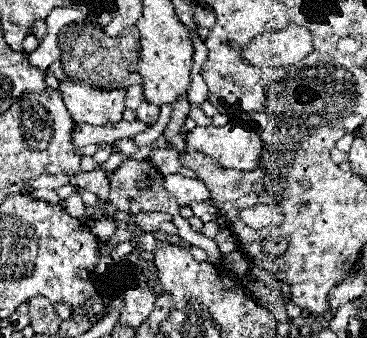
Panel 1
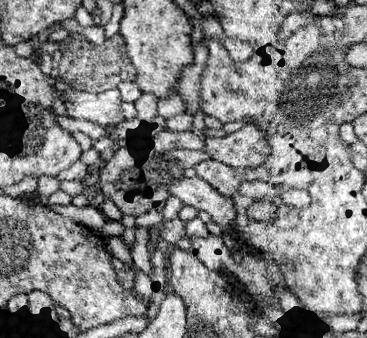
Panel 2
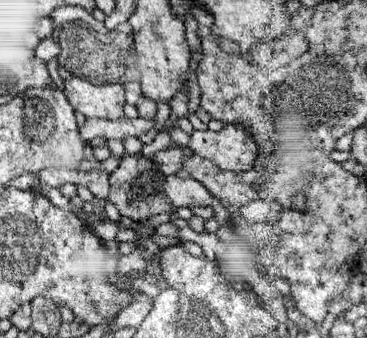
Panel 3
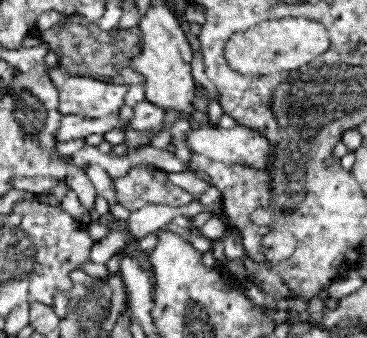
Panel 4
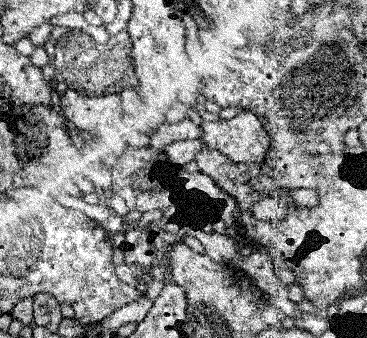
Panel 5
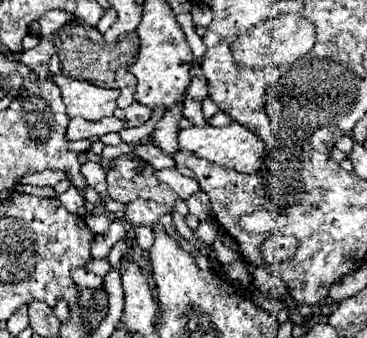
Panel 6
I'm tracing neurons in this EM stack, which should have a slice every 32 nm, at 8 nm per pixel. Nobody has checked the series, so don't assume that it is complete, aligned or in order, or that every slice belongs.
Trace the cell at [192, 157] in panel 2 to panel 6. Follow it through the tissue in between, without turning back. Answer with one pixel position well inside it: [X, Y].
[153, 154]

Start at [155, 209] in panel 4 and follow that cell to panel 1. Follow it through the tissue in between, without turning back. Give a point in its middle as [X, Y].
[151, 222]

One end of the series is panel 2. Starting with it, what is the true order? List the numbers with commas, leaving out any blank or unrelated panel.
2, 5, 3, 1, 6, 4

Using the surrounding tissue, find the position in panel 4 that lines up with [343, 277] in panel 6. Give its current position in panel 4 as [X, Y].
[338, 278]

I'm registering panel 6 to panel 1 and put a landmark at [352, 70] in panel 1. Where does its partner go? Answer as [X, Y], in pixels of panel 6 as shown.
[350, 66]

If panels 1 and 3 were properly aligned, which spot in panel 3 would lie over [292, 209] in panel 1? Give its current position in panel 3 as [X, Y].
[290, 206]

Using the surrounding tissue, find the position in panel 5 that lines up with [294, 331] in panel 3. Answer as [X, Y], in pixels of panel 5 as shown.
[300, 322]

